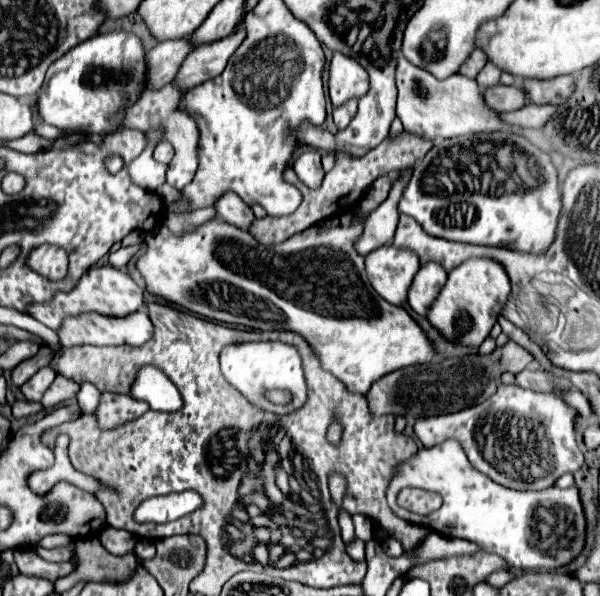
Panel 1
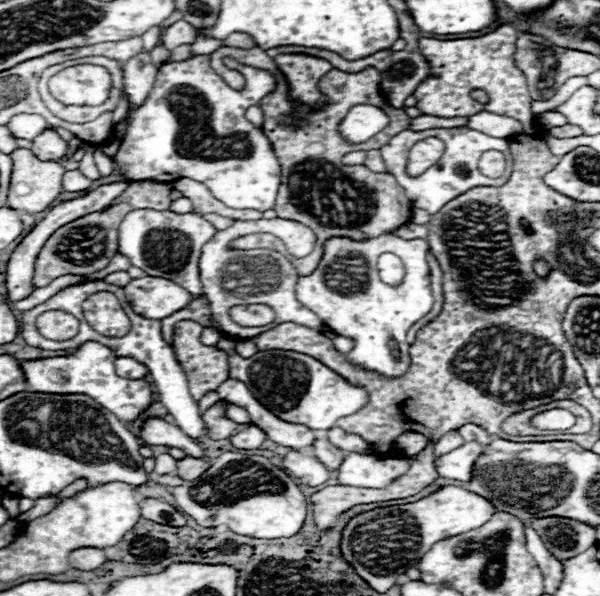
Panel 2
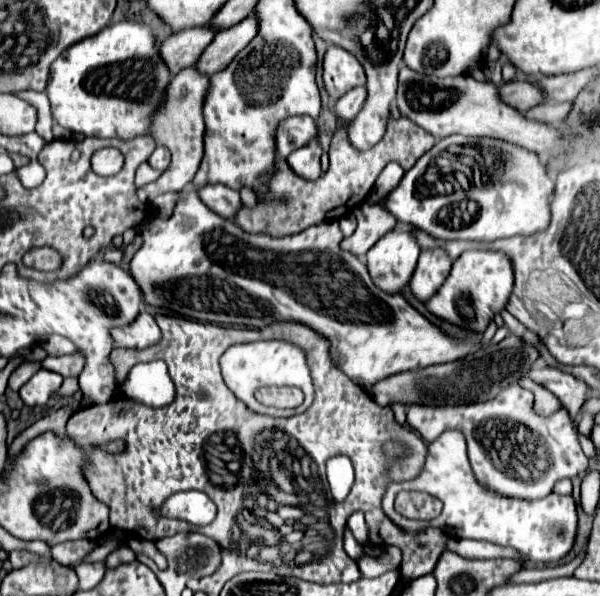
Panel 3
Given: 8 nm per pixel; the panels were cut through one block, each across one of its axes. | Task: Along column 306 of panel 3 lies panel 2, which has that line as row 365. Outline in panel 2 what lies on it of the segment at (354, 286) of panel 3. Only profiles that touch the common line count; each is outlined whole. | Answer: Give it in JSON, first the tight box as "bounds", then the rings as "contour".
{"bounds":[218,338,368,430],"contour":[[[222,338],[218,344],[226,346],[230,378],[244,382],[262,404],[272,404],[270,412],[280,420],[306,424],[312,430],[330,430],[336,426],[336,420],[358,412],[368,402],[368,392],[364,388],[350,384],[312,356],[300,352],[256,352],[250,358],[242,358],[234,352],[232,340]]]}

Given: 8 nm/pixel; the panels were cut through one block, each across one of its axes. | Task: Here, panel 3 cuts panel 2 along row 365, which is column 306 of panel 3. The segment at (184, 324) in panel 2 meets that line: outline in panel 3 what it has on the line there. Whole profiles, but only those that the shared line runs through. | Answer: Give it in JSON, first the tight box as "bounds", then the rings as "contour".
{"bounds":[234,116,434,236],"contour":[[[400,116],[398,120],[390,118],[382,140],[372,150],[354,148],[348,140],[348,124],[340,124],[340,128],[334,132],[330,142],[330,168],[320,176],[320,180],[308,182],[298,174],[294,174],[294,170],[288,166],[286,160],[276,158],[274,174],[268,184],[268,200],[266,198],[260,200],[256,208],[242,206],[234,216],[234,222],[246,232],[290,236],[306,230],[312,224],[324,220],[338,220],[346,212],[354,210],[370,194],[376,178],[380,176],[380,172],[388,162],[398,160],[398,164],[404,170],[410,170],[420,158],[420,150],[422,154],[426,154],[432,146],[434,146],[434,136],[418,128],[418,124],[410,122],[406,116]]]}

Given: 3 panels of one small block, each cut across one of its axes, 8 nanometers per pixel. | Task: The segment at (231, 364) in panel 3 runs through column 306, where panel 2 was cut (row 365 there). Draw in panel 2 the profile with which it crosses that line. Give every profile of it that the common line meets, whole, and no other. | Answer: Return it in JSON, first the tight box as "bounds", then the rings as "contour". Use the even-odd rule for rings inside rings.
{"bounds":[296,232,434,376],"contour":[[[392,232],[388,234],[380,234],[376,238],[370,240],[350,240],[350,238],[342,238],[342,236],[332,236],[324,242],[324,254],[320,258],[318,268],[304,276],[304,280],[298,278],[296,284],[296,296],[300,302],[304,302],[306,308],[310,308],[312,312],[316,312],[316,316],[320,316],[320,320],[336,334],[340,336],[348,336],[352,338],[354,350],[348,354],[348,358],[352,362],[364,364],[368,370],[376,370],[384,376],[402,376],[408,366],[410,366],[410,356],[408,356],[408,344],[406,344],[406,330],[422,316],[428,314],[428,310],[434,304],[432,298],[432,290],[430,290],[430,272],[428,272],[428,264],[426,264],[426,254],[428,254],[428,242],[426,240],[404,240]],[[384,252],[392,252],[396,256],[402,258],[404,268],[406,268],[406,278],[400,286],[390,288],[386,286],[380,278],[378,278],[378,256]],[[390,340],[398,342],[400,348],[400,360],[394,360],[392,350],[388,346]]]}

